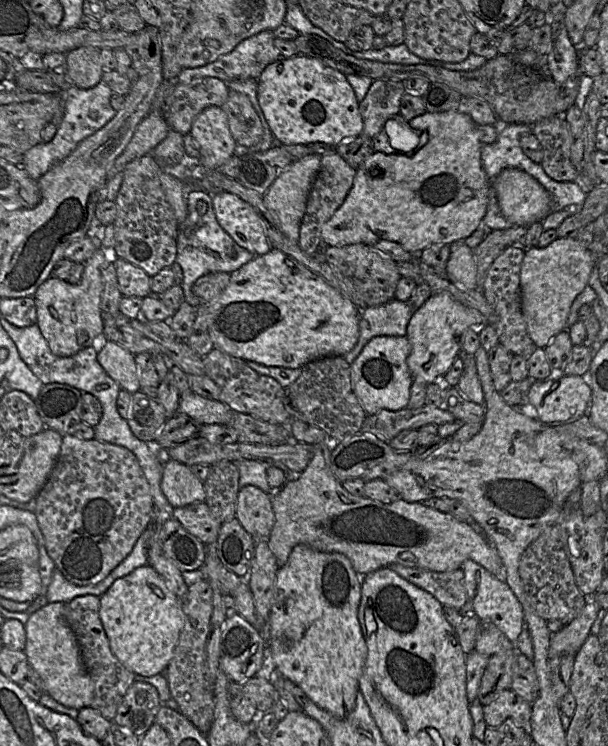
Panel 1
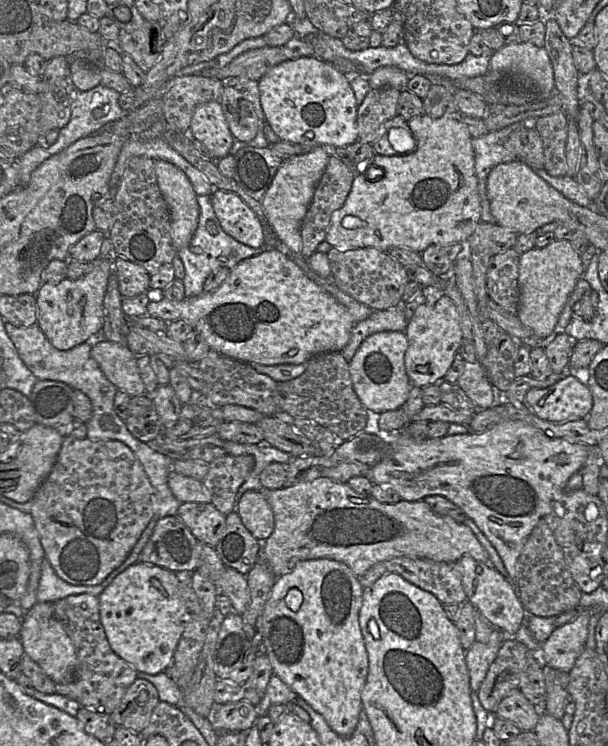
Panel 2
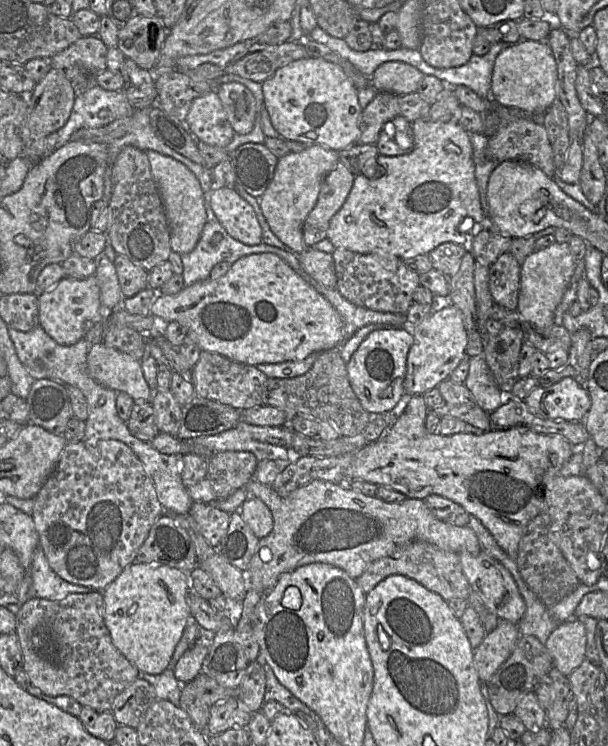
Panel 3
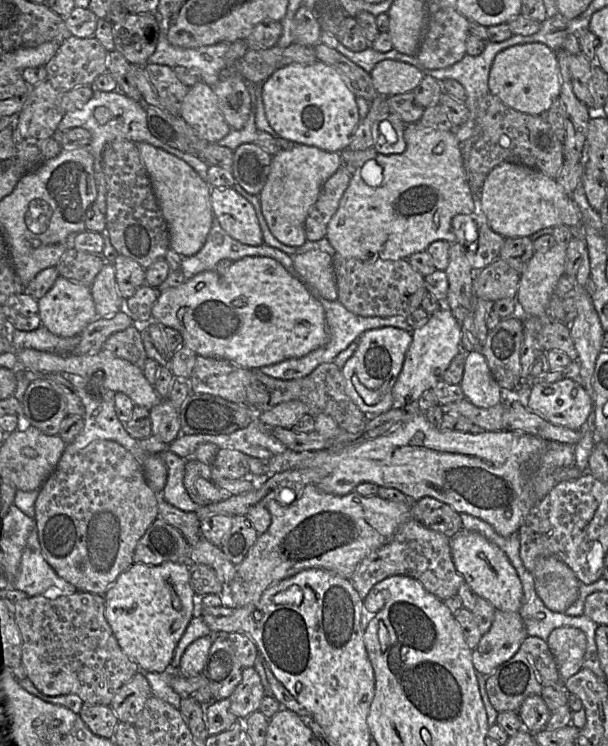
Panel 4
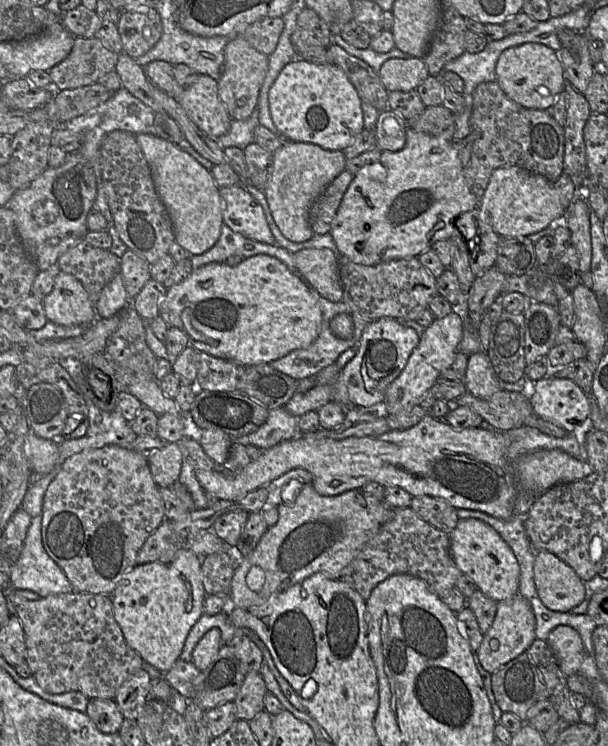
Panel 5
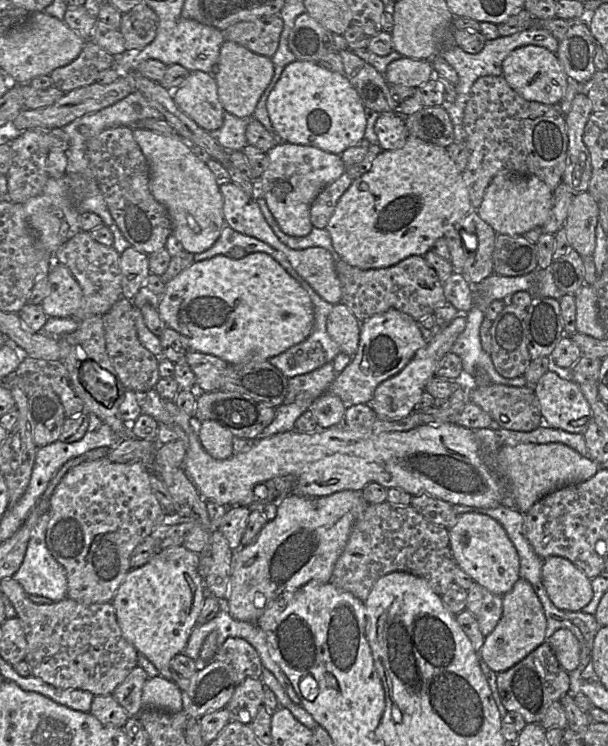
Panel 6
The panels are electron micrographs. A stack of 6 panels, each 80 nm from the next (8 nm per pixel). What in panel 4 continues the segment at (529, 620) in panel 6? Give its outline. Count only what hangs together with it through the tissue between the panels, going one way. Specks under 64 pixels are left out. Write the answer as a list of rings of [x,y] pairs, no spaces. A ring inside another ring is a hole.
[[[495,610],[490,630],[482,635],[472,651],[474,668],[490,677],[494,670],[517,653],[527,636],[519,612]]]

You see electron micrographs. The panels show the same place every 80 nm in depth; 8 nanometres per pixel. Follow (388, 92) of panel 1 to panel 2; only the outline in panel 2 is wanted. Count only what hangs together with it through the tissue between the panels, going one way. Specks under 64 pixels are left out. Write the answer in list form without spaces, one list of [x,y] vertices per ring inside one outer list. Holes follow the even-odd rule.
[[[393,87],[370,89],[358,106],[358,139],[372,144],[383,134],[383,124],[397,115],[401,90]]]

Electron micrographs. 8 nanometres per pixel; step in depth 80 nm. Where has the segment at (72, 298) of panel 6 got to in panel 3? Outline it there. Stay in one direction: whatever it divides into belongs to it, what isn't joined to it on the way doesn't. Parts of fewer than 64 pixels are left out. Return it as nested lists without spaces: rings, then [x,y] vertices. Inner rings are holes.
[[[95,275],[84,280],[62,278],[39,297],[39,325],[58,344],[70,346],[85,337],[90,324],[103,317],[100,288]]]

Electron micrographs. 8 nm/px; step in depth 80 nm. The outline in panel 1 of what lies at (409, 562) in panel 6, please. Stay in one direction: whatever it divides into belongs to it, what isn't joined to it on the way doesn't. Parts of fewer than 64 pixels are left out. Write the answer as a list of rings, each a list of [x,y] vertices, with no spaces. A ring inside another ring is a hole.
[[[392,564],[388,567],[412,584],[432,594],[443,607],[449,606],[460,610],[468,601],[462,568],[435,572],[401,564]]]

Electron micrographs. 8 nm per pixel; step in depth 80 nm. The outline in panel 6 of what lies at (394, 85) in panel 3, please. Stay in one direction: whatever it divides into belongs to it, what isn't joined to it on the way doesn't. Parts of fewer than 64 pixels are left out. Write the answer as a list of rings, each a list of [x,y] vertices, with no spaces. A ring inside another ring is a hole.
[[[407,57],[390,62],[384,73],[388,84],[405,87],[420,87],[433,76],[435,73],[430,60]]]

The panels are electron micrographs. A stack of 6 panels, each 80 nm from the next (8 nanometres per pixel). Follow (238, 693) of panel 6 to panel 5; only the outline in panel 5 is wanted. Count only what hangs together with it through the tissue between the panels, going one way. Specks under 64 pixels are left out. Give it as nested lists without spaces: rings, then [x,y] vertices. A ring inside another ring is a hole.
[[[248,672],[233,700],[235,715],[239,720],[249,722],[264,709],[265,682],[259,672]]]

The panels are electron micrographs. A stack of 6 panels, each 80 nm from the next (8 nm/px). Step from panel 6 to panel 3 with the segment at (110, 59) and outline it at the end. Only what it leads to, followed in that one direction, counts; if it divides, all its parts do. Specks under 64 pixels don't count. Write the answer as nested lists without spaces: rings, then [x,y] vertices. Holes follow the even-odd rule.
[[[98,35],[82,36],[48,61],[51,68],[61,70],[70,81],[79,74],[95,77],[107,69],[107,49]]]

